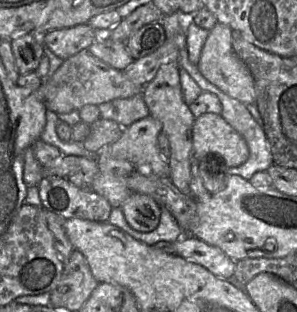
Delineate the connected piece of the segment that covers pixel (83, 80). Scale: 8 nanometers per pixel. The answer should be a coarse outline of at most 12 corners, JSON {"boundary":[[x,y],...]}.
{"boundary":[[89,49],[63,60],[40,87],[56,114],[142,90]]}

